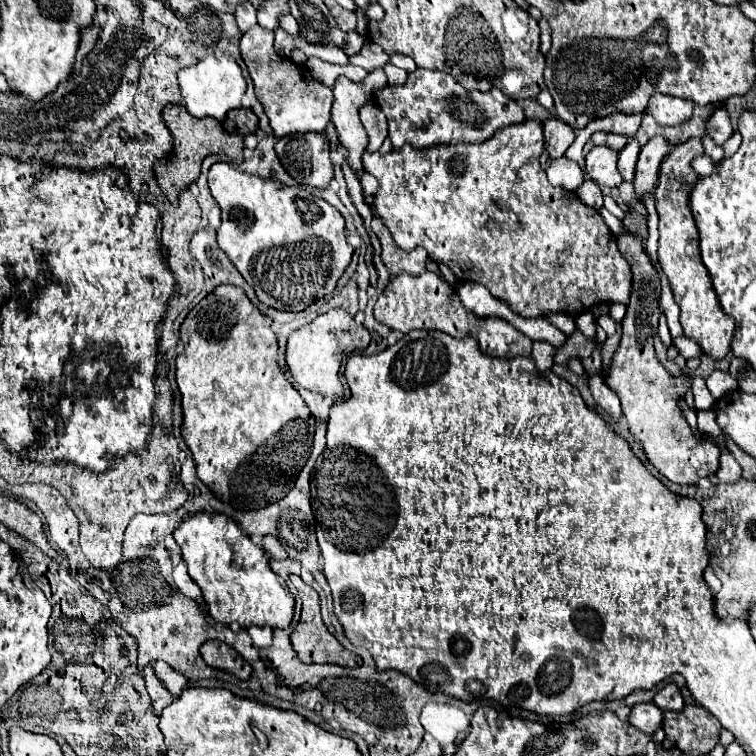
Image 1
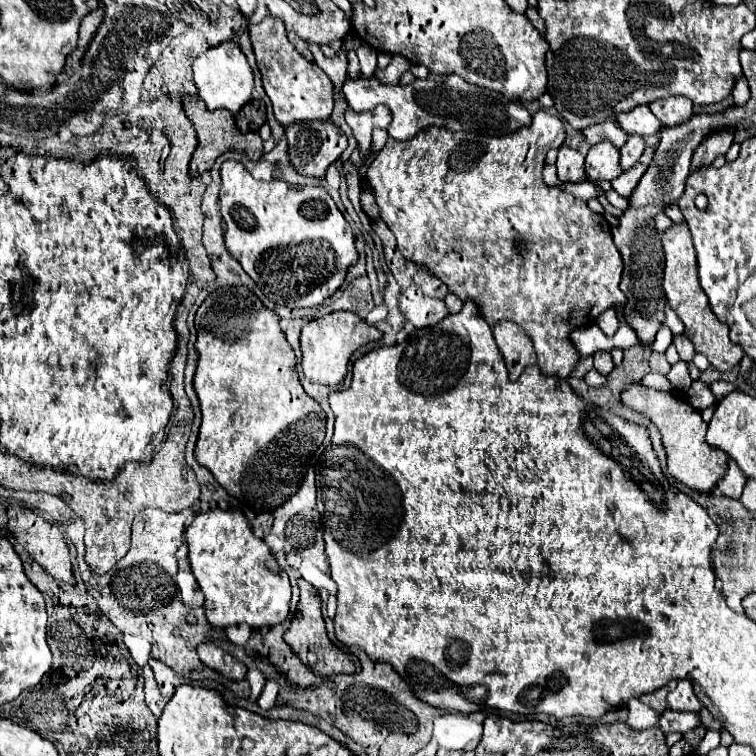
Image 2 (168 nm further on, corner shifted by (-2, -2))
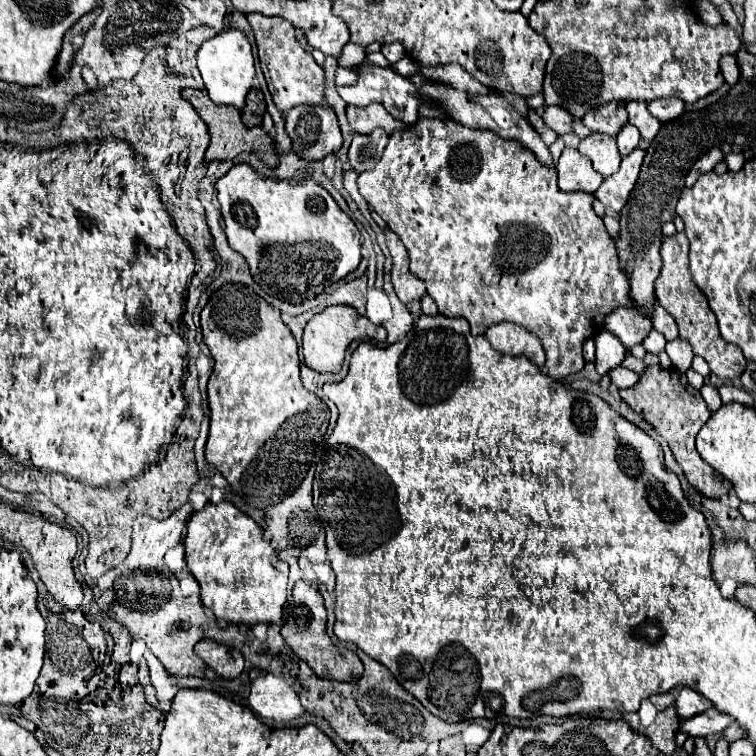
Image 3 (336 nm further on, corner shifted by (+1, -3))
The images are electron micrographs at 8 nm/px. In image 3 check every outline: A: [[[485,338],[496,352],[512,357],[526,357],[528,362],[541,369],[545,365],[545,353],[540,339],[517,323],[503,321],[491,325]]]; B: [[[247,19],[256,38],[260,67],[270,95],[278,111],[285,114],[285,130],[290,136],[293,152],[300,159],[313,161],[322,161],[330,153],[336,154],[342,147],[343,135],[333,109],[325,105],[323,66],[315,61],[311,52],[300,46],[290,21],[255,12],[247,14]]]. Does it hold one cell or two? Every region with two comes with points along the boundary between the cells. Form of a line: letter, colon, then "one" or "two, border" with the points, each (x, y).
A: one
B: two, border (324, 105), (300, 104), (293, 106), (286, 114)

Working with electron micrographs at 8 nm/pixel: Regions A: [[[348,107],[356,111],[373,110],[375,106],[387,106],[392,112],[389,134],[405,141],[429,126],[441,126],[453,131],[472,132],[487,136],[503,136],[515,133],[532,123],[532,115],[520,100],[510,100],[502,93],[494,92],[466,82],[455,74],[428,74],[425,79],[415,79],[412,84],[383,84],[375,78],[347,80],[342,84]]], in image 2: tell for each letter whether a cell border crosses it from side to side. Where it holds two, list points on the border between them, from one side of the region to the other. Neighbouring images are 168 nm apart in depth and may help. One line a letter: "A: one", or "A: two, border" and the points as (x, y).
A: one

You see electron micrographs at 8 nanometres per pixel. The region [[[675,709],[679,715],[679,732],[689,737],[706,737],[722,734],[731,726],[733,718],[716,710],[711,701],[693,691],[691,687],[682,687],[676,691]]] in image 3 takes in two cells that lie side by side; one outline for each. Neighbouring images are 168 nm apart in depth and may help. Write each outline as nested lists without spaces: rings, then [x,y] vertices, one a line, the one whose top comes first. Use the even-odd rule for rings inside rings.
[[[685,686],[677,689],[676,696],[675,709],[679,720],[692,718],[693,715],[699,715],[712,708],[711,701],[697,691],[693,691],[691,687]]]
[[[712,706],[692,718],[679,720],[679,732],[686,733],[689,737],[706,737],[715,733],[722,734],[732,723],[733,718]]]

